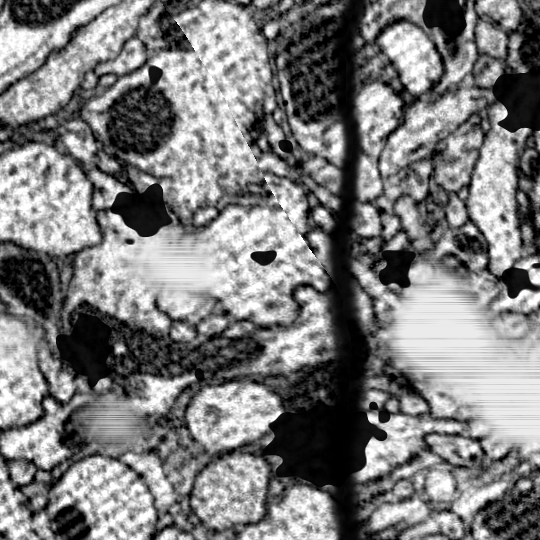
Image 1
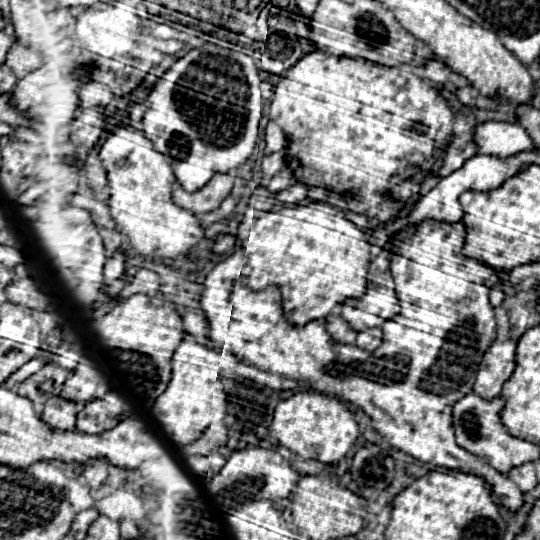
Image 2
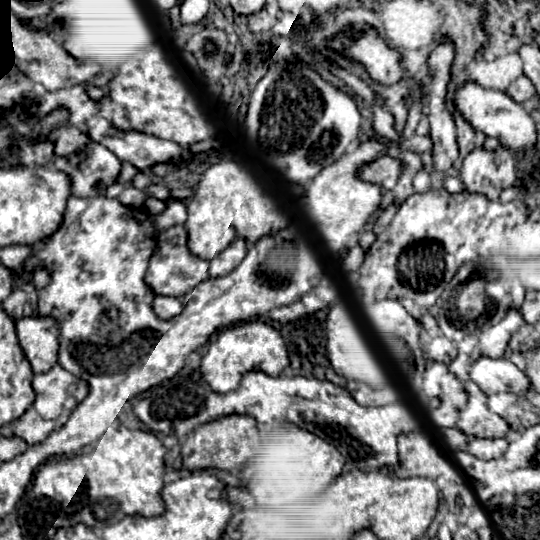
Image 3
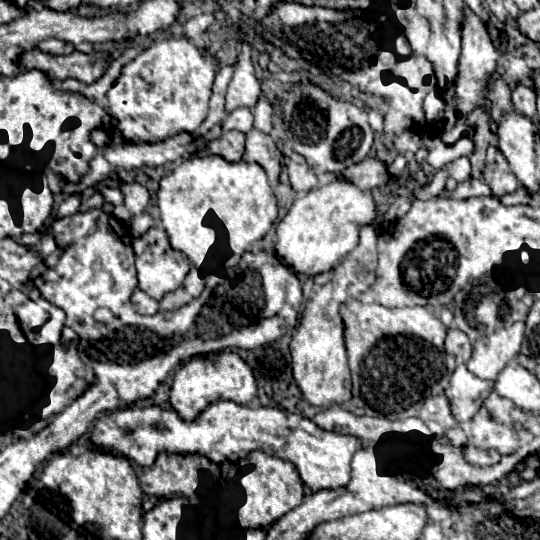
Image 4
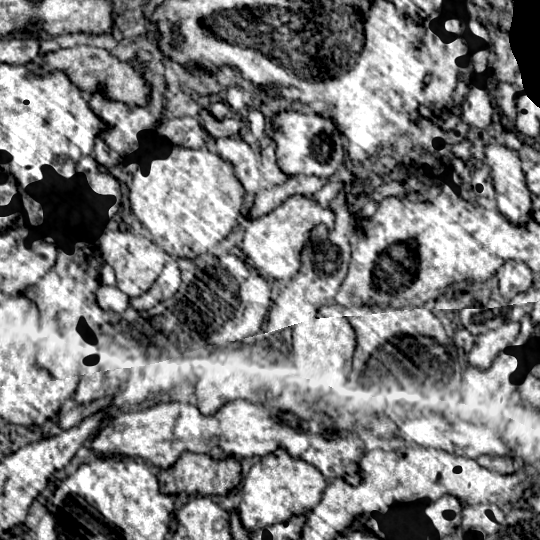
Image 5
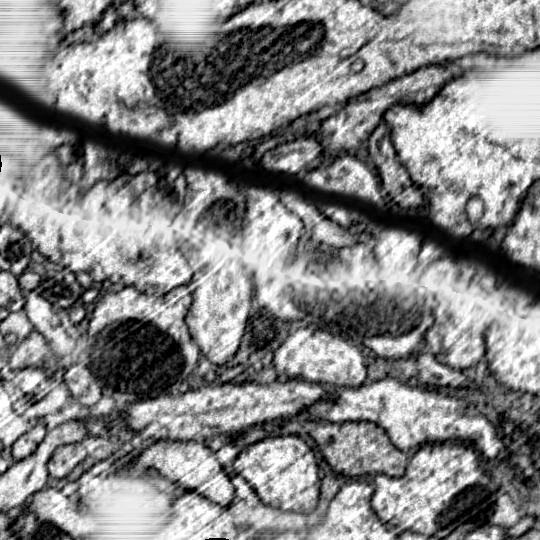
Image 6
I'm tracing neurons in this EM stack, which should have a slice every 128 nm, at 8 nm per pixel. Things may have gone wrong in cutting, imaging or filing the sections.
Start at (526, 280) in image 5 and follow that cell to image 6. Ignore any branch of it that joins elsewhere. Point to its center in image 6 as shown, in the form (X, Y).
(7, 249)

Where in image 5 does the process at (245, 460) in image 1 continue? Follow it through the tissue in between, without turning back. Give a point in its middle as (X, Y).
(195, 474)

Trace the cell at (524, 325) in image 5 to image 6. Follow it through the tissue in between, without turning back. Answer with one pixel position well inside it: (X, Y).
(34, 350)

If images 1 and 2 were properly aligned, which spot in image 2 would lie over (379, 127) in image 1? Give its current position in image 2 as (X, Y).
(107, 155)

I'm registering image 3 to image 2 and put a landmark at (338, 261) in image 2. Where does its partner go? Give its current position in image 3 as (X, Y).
(220, 225)

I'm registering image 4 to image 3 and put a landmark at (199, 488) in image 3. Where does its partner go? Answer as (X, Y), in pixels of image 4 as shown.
(170, 516)

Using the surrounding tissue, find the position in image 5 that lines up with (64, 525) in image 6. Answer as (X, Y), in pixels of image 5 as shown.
(492, 536)

